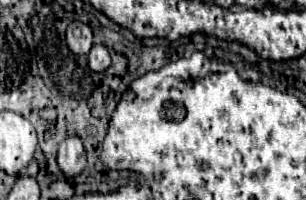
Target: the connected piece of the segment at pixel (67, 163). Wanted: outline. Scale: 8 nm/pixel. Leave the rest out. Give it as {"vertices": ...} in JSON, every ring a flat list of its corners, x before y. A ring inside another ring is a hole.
{"vertices":[[68,135,58,147,58,167,66,177,76,177,86,169,86,153,78,135]]}

